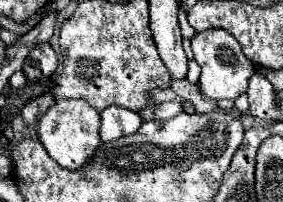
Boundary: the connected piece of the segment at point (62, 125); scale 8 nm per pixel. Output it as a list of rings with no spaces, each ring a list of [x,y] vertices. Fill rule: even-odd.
[[[56,100],[54,106],[50,106],[36,124],[36,134],[50,158],[68,170],[76,170],[88,162],[94,150],[100,146],[98,112],[82,100]]]

